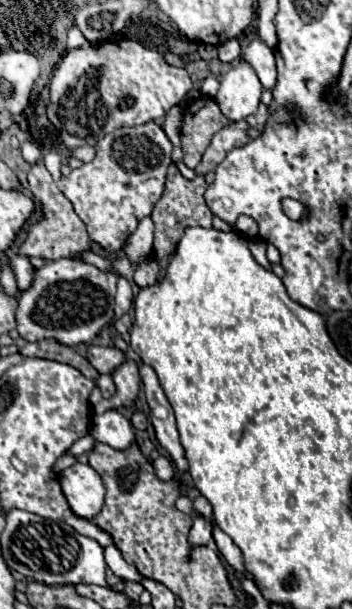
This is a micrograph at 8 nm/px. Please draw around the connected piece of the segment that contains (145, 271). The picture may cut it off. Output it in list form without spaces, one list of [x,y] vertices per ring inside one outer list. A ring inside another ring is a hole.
[[[145,260],[139,264],[135,273],[134,281],[139,288],[151,286],[157,282],[157,274],[159,271],[159,264],[156,260]]]

